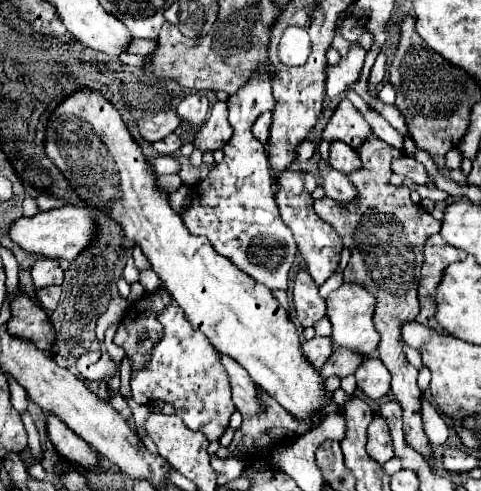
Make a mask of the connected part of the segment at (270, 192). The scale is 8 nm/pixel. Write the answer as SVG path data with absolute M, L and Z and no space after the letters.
M262 71L252 73L248 81L234 95L230 95L228 111L234 135L224 145L222 163L218 163L206 179L192 187L188 207L184 211L184 223L192 235L208 237L220 255L228 257L256 283L266 285L270 291L288 291L288 271L298 249L292 231L282 223L274 201L274 181L266 149L250 131L256 117L272 107L274 97L270 77Z

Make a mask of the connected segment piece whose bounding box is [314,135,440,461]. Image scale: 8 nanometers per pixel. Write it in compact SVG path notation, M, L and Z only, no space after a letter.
M370 135L356 151L362 159L362 167L348 173L348 177L356 187L358 197L350 203L338 203L324 197L314 201L314 209L336 229L336 233L342 237L344 247L352 251L348 267L344 271L344 283L358 283L376 297L374 325L382 335L378 357L392 373L392 393L404 409L404 437L418 453L422 453L430 461L432 449L428 447L428 437L422 431L420 419L422 393L416 385L418 369L412 367L404 355L400 323L404 319L416 319L420 311L416 289L420 281L422 251L426 239L440 231L440 221L436 221L422 205L418 207L416 203L412 203L408 187L394 187L390 183L390 177L394 173L392 161L402 157L400 151L376 139L376 135Z

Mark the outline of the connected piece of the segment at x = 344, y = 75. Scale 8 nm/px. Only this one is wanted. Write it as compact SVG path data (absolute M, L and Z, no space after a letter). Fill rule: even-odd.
M352 43L350 53L344 59L340 59L338 65L326 67L326 75L328 75L326 95L328 97L338 97L348 87L358 83L360 73L362 73L362 65L364 65L364 57L366 57L366 51L362 47L356 47L356 43Z

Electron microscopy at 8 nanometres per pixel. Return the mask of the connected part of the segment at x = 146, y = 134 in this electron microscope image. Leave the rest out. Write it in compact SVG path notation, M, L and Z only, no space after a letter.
M162 111L156 115L142 117L138 121L138 133L142 135L142 139L148 139L148 143L154 143L174 133L178 125L180 125L180 117L176 115L176 111Z

